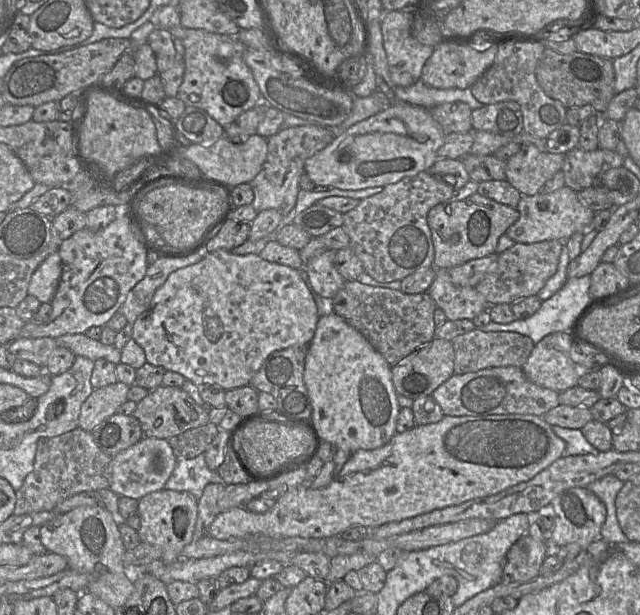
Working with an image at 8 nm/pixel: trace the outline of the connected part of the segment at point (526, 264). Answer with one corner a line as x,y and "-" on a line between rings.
545,240
536,243
515,243
509,249
498,254
484,277
476,284
475,289
485,298
489,306
506,303
537,295
547,280
555,274
559,257
565,241

